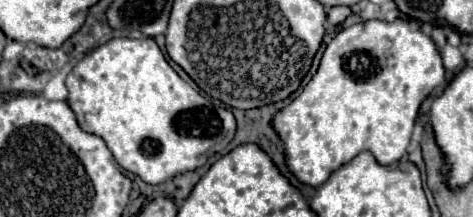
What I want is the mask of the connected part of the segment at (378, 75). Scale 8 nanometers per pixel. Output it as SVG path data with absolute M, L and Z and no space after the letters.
M401 16L395 22L369 20L341 30L327 46L313 80L291 104L279 110L273 118L273 128L277 130L285 146L289 170L301 182L309 186L321 186L331 172L353 160L363 150L369 150L379 164L399 162L407 154L407 146L411 144L411 134L419 116L421 102L431 94L433 88L441 88L445 86L445 82L445 68L439 48L435 46L431 36L427 36L419 26L411 24L409 18Z

